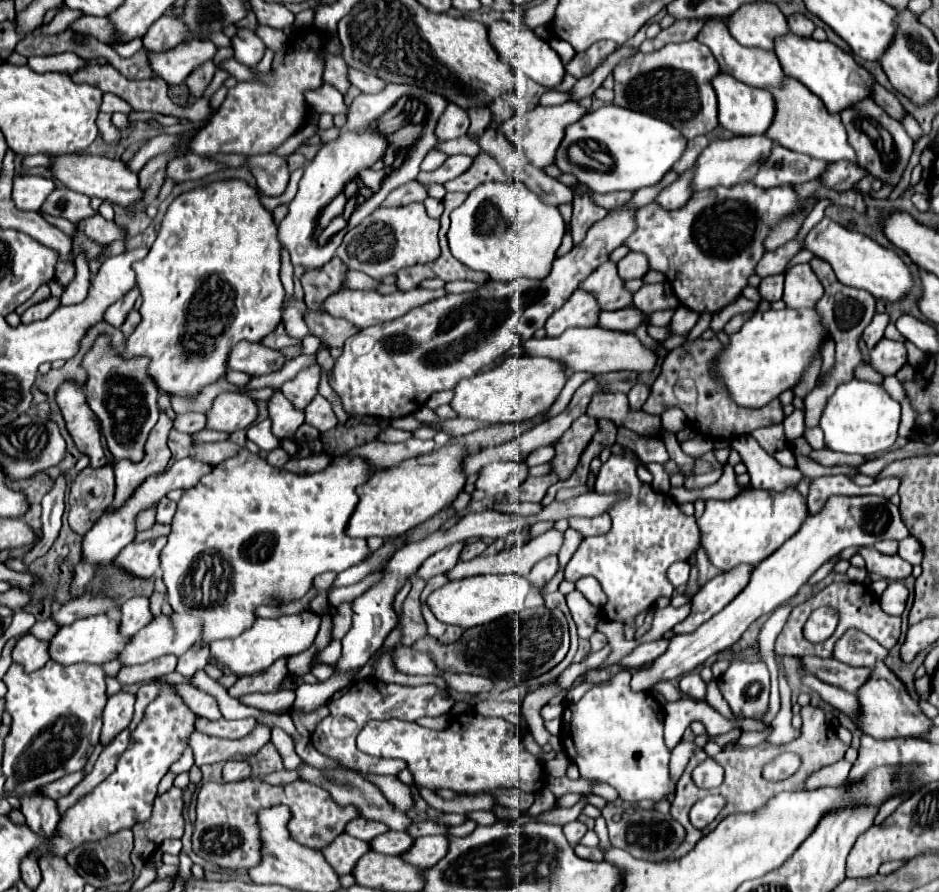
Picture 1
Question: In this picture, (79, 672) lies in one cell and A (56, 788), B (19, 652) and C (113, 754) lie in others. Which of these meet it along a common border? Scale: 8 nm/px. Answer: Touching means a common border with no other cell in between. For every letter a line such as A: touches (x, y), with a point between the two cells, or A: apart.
A: touches (51, 782)
B: touches (33, 670)
C: touches (56, 807)

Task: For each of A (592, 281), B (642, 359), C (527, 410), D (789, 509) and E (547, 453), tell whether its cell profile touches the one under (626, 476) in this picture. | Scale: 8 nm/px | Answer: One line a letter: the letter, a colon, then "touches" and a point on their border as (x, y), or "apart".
A: apart
B: apart
C: apart
D: touches (699, 532)
E: apart

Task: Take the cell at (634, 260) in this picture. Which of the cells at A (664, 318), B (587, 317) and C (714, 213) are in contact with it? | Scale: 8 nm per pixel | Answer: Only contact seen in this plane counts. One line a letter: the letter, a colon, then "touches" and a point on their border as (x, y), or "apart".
A: apart
B: apart
C: touches (645, 256)

